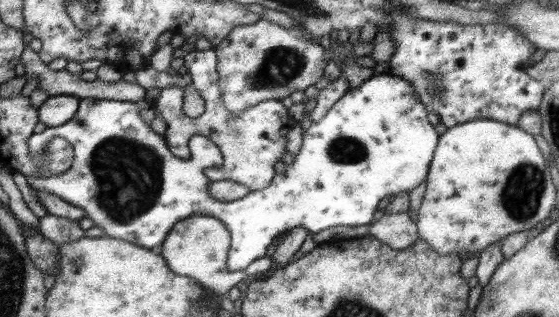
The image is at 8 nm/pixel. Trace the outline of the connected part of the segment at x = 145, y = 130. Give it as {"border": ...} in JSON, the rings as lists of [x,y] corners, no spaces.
{"border":[[[389,73],[371,76],[355,90],[350,90],[336,101],[324,114],[323,119],[313,121],[304,131],[303,145],[293,164],[287,165],[284,173],[273,178],[269,188],[250,192],[231,202],[221,202],[209,194],[211,181],[201,167],[189,159],[179,158],[167,149],[165,141],[151,131],[151,127],[139,117],[137,104],[129,101],[113,101],[80,98],[75,115],[57,127],[33,132],[28,139],[30,157],[38,166],[43,163],[43,149],[55,136],[64,137],[74,147],[71,168],[51,177],[26,177],[29,186],[61,197],[67,203],[87,212],[95,227],[101,227],[105,236],[121,239],[133,245],[153,249],[164,244],[175,225],[192,216],[215,217],[224,223],[232,235],[228,254],[228,269],[233,272],[247,269],[254,261],[266,257],[273,240],[288,229],[304,227],[311,235],[327,231],[337,225],[357,227],[371,225],[378,211],[377,206],[385,197],[409,194],[428,180],[435,145],[440,139],[435,127],[427,121],[423,101],[416,90],[404,78]]]}

